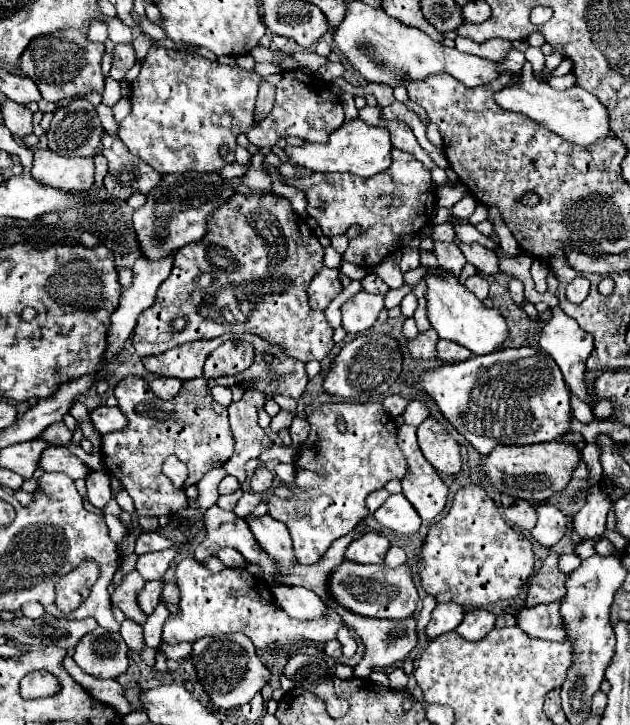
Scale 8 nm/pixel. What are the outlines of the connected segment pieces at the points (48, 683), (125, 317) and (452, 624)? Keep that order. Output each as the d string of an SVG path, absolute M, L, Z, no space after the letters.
M32 670L20 683L20 694L26 698L52 696L54 692L58 692L56 678L46 670Z
M168 254L156 262L148 260L146 256L140 256L136 262L134 262L134 280L132 280L132 288L128 290L122 290L122 298L120 298L120 306L118 310L112 314L112 326L108 330L108 360L114 360L116 354L122 350L126 338L132 334L134 326L136 326L136 320L138 316L156 300L156 290L158 286L170 276L172 272L172 262L174 262L174 254Z
M438 602L432 610L432 620L426 626L426 636L432 640L444 632L456 630L456 626L464 620L464 608L454 602Z

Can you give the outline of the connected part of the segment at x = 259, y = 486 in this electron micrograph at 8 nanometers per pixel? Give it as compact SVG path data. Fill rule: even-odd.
M260 464L260 466L256 468L256 472L254 472L252 480L250 480L252 490L254 490L254 492L260 492L260 494L264 494L264 492L268 492L268 490L272 488L272 484L274 484L274 476L270 474L270 470L268 470L264 464Z

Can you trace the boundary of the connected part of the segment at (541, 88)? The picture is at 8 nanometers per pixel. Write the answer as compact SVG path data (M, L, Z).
M530 64L524 66L524 76L520 76L518 86L506 86L498 90L494 94L494 100L502 108L522 112L532 120L538 120L540 124L544 124L548 130L580 146L594 144L596 140L610 134L608 114L604 112L604 106L600 104L600 100L596 100L596 96L592 96L580 86L572 86L568 90L554 90L548 82L540 82L538 78L534 78Z

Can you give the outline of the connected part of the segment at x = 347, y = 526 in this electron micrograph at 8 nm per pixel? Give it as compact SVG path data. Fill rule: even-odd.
M328 402L318 408L314 408L308 414L310 434L316 434L314 442L314 456L310 450L310 444L306 442L300 448L300 456L296 460L296 474L294 480L284 484L292 496L290 498L278 498L276 494L270 494L266 500L268 514L276 520L284 520L284 524L290 530L292 542L294 542L294 556L298 564L312 566L318 564L326 550L332 546L334 540L340 536L352 532L366 516L370 516L366 508L366 498L374 492L384 488L390 480L402 480L404 474L408 474L408 462L398 446L398 428L392 416L384 410L382 402ZM342 416L346 422L346 430L340 432L336 428L336 418Z

